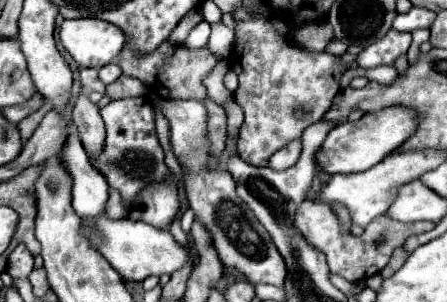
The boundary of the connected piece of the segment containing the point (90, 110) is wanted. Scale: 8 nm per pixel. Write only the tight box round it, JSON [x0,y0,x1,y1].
[72,90,106,156]

